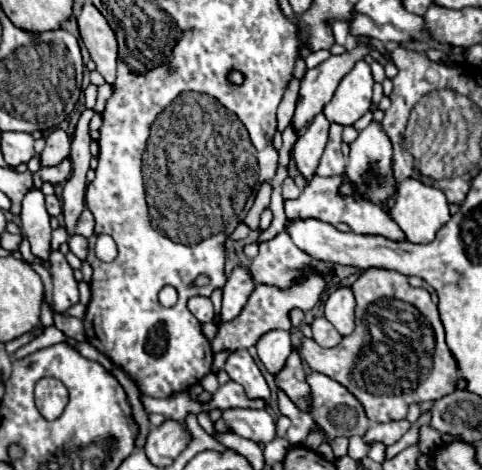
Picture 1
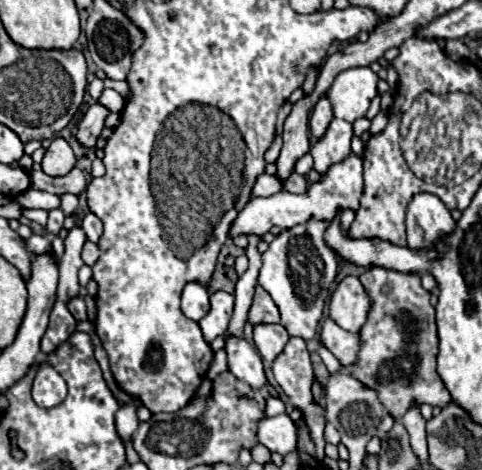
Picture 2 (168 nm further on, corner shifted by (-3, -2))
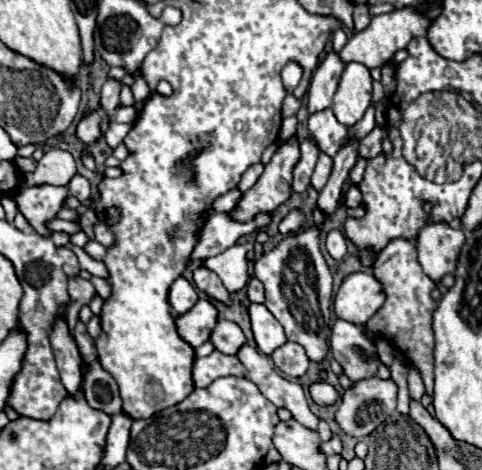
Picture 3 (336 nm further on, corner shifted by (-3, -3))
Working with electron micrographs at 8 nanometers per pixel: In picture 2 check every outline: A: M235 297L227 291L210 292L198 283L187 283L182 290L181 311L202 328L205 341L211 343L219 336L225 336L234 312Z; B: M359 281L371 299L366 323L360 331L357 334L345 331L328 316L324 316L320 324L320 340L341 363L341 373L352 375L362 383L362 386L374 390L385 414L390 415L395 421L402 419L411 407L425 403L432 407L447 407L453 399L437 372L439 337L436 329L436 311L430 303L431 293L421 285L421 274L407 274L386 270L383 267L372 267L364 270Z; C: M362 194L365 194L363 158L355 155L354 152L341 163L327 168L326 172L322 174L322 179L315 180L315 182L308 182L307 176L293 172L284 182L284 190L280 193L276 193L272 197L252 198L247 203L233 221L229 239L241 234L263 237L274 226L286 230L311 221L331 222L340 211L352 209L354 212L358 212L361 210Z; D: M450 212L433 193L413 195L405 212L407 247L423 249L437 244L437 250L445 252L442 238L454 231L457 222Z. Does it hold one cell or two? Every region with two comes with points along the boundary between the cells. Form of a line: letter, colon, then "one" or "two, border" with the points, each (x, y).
A: two, border (210, 292), (209, 309), (197, 322)
B: two, border (358, 334), (356, 357), (351, 363), (341, 366)
C: two, border (309, 182), (306, 189), (300, 193), (284, 190)
D: one

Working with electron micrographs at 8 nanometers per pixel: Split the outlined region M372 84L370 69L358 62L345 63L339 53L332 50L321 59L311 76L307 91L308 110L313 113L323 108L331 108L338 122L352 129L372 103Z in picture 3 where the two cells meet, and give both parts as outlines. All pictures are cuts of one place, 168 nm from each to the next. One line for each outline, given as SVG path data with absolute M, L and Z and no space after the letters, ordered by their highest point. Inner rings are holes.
M334 50L321 59L317 68L314 69L307 91L310 113L318 112L332 105L334 93L345 68L345 61Z
M347 62L329 107L340 124L352 129L372 103L373 79L364 64Z

